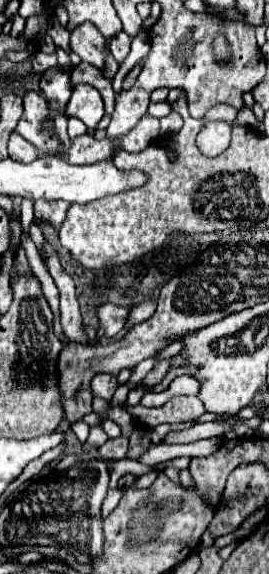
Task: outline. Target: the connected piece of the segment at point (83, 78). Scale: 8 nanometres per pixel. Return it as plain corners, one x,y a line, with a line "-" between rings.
80,63
76,69
74,69
74,85
78,83
88,83
92,87
96,87
104,99
104,107
106,107
106,113
112,113
114,109
114,89
112,89
112,83
104,77
102,69
90,65
90,63

